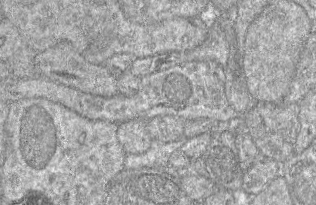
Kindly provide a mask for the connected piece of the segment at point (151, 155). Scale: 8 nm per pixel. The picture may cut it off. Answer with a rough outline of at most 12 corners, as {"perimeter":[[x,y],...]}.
{"perimeter":[[186,138],[153,140],[142,154],[126,154],[125,169],[164,168]]}

